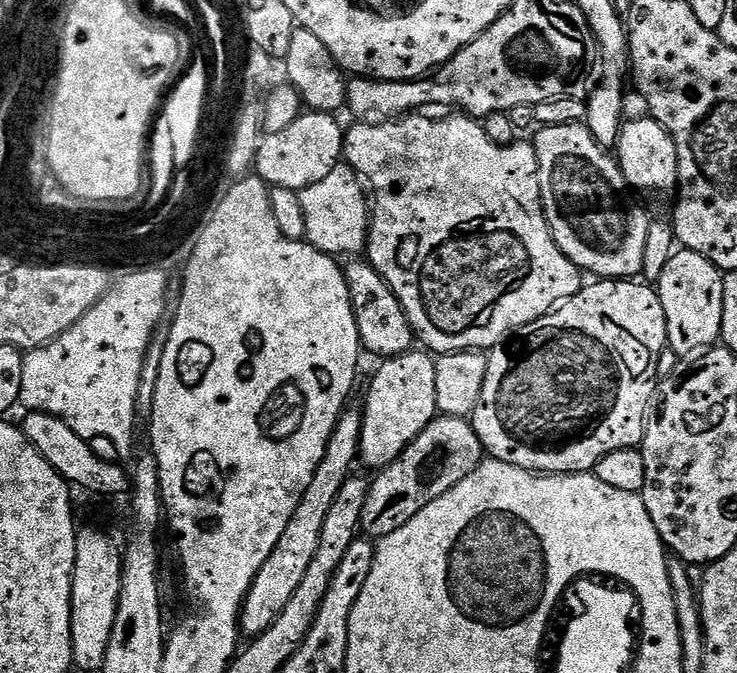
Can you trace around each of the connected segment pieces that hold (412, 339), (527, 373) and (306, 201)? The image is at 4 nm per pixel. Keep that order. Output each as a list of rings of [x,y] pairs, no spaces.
[[[352,258],[343,265],[346,286],[350,290],[350,306],[354,310],[354,322],[358,326],[360,346],[365,353],[373,352],[379,358],[401,356],[404,352],[413,351],[418,337],[412,330],[412,323],[404,317],[398,298],[390,290],[390,286],[374,270],[374,266],[364,258]]]
[[[597,279],[596,284],[581,287],[576,296],[565,300],[563,304],[546,313],[542,318],[530,322],[521,328],[513,328],[505,340],[500,340],[487,353],[486,382],[482,386],[482,398],[470,417],[472,429],[482,442],[485,453],[491,459],[510,462],[510,466],[518,466],[527,472],[537,474],[567,474],[569,472],[591,473],[596,464],[606,454],[614,454],[614,450],[639,448],[644,443],[644,426],[658,388],[658,358],[666,350],[668,331],[666,318],[662,310],[660,295],[651,283],[637,282],[635,279],[606,280]]]
[[[340,163],[322,182],[300,191],[302,218],[306,220],[306,240],[328,256],[352,258],[365,251],[370,223],[370,200],[365,185],[347,163]]]

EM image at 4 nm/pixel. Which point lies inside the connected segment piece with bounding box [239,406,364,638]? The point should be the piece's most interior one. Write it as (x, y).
(281, 574)

